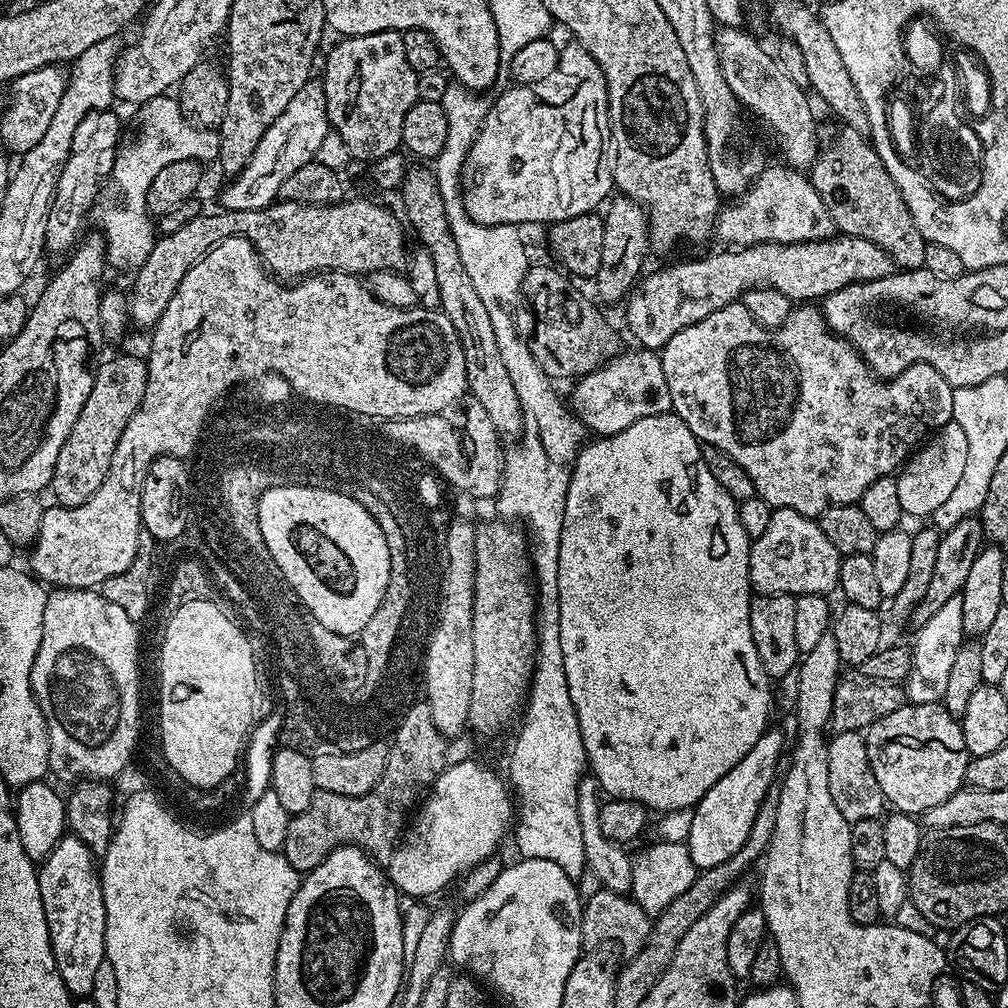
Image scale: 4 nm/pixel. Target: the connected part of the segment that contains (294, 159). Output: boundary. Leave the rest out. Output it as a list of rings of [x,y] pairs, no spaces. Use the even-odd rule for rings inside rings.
[[[309,79],[307,84],[290,98],[286,110],[270,122],[266,134],[262,134],[262,142],[254,150],[250,162],[237,176],[231,177],[228,186],[222,194],[221,207],[232,210],[258,210],[267,208],[280,195],[282,182],[298,170],[298,166],[306,166],[311,160],[315,160],[318,154],[318,146],[322,146],[322,138],[330,131],[328,119],[328,107],[324,97],[324,86],[319,79]]]

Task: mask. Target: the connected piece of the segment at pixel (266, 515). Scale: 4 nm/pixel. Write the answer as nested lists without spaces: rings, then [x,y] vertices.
[[[298,484],[278,485],[262,493],[260,501],[256,505],[256,517],[258,518],[261,536],[264,539],[263,547],[272,552],[276,552],[278,566],[284,568],[284,573],[292,580],[292,584],[299,586],[300,597],[302,597],[303,600],[308,600],[309,606],[316,611],[318,622],[326,623],[332,627],[333,630],[338,630],[339,632],[352,632],[358,626],[364,628],[364,619],[373,618],[377,604],[382,602],[383,595],[386,594],[387,582],[391,572],[390,550],[388,549],[386,538],[383,536],[383,532],[374,517],[354,498],[342,494],[335,488],[316,488],[310,485]]]

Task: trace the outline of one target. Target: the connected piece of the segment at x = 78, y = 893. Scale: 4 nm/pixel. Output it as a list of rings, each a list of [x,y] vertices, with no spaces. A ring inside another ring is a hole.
[[[65,834],[56,849],[43,860],[38,868],[38,886],[42,894],[42,910],[46,910],[46,926],[58,974],[73,998],[91,997],[98,966],[106,959],[105,885],[96,873],[97,857],[86,843],[73,834]]]

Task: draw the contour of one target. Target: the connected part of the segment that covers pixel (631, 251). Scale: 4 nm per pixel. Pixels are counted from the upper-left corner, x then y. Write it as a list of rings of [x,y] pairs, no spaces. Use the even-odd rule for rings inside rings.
[[[620,194],[615,198],[616,201],[613,199],[607,205],[608,212],[603,213],[602,266],[598,266],[598,274],[594,277],[597,294],[608,304],[616,304],[620,299],[621,303],[633,291],[645,271],[644,259],[650,256],[648,213],[637,200],[631,200],[629,196]]]

